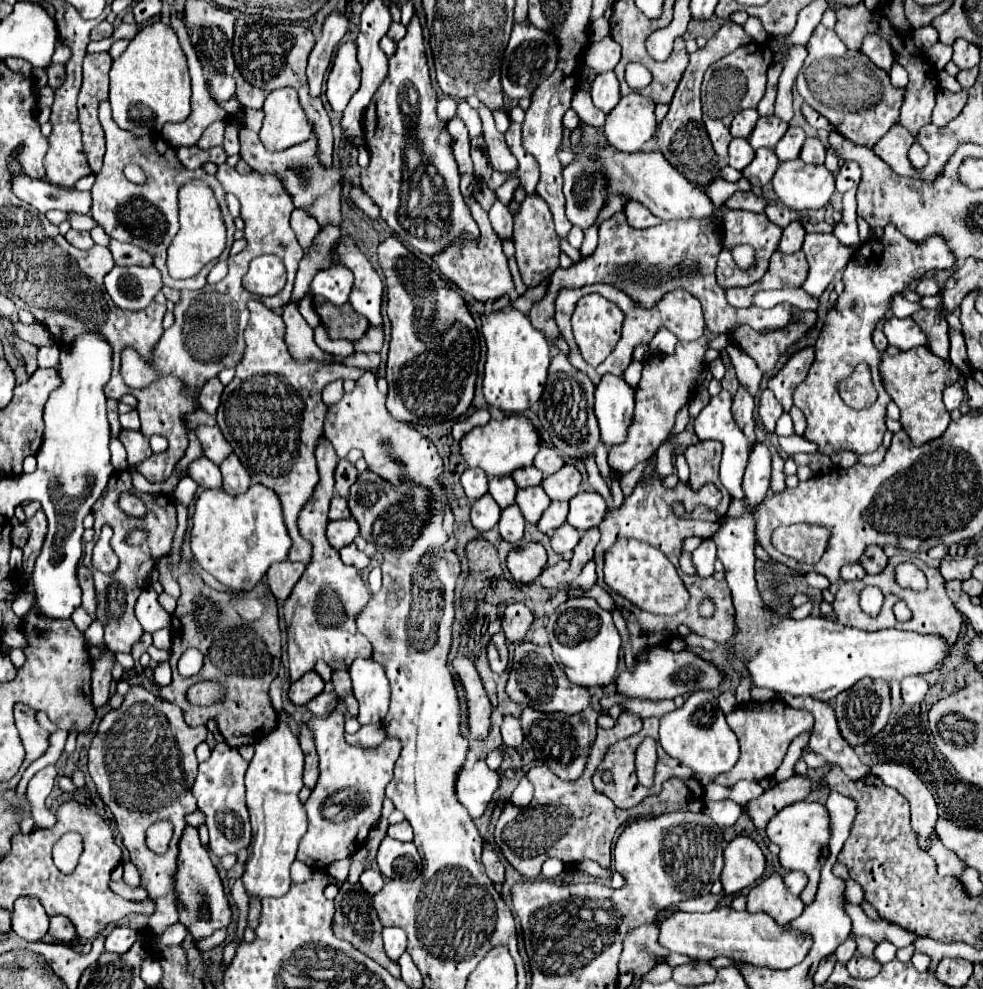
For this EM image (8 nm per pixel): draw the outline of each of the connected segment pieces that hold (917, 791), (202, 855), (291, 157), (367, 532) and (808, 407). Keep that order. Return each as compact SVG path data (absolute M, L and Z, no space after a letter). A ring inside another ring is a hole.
M874 765L872 773L878 775L888 787L900 791L910 803L910 823L918 841L920 851L928 851L930 839L936 831L938 805L922 779L906 765Z
M186 827L182 839L180 839L180 855L178 855L178 869L176 869L176 891L178 891L178 909L180 909L180 921L190 927L188 931L194 937L194 945L210 937L216 929L228 927L232 921L232 909L228 903L228 897L224 893L224 885L220 881L218 869L210 861L208 851L200 845L198 829Z
M232 95L232 99L220 103L216 101L218 107L222 107L230 119L238 121L238 129L240 129L240 155L242 159L258 173L274 173L282 179L282 187L286 187L286 193L292 197L292 203L296 209L304 209L308 215L312 215L318 223L320 229L328 227L328 225L342 225L342 203L340 203L340 193L342 193L342 181L344 181L344 171L336 169L336 167L324 167L320 163L318 157L318 139L310 137L308 141L288 147L286 151L276 151L270 153L264 149L264 145L258 139L258 131L262 127L262 119L264 119L264 111L262 109L240 109L240 103L236 99L236 95Z
M364 471L358 475L348 495L348 507L352 511L352 517L360 525L360 535L368 543L372 543L382 555L394 555L394 557L412 547L412 543L418 539L422 531L422 525L428 519L428 505L422 489L410 485L394 487L382 481L372 471Z
M890 223L884 227L884 235L868 241L860 247L856 257L848 263L842 273L844 291L838 301L826 315L826 325L820 331L820 337L814 345L816 359L808 371L808 377L798 385L794 393L794 405L806 415L808 427L804 437L814 441L820 447L820 453L832 455L836 451L856 451L860 455L876 451L882 445L882 437L886 433L884 415L886 405L890 403L890 395L884 391L878 363L880 353L872 343L872 331L882 321L886 311L890 309L890 301L894 295L904 293L906 285L912 279L920 279L932 269L950 269L954 267L956 257L946 247L946 241L940 235L930 235L926 243L908 241L896 227ZM858 363L866 363L872 371L874 389L878 391L878 399L870 409L854 410L848 407L836 389L836 383L848 377Z

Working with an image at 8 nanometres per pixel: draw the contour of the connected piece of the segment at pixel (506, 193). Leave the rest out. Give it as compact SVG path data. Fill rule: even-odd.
M510 177L500 189L496 189L496 197L498 197L498 201L502 203L502 205L510 205L512 203L512 199L514 199L514 191L516 191L516 187L520 185L520 181L516 179L516 177Z

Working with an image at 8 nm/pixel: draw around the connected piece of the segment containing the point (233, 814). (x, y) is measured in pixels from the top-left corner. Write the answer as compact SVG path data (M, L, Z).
M226 741L216 743L212 749L212 757L200 763L200 771L192 785L192 795L198 801L198 807L206 815L206 827L210 831L210 851L218 857L228 853L238 853L240 849L250 845L250 815L244 801L244 773L248 761L232 749Z

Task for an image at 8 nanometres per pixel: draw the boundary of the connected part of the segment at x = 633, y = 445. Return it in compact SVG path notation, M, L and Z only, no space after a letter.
M702 335L700 339L690 341L690 343L678 341L676 351L672 355L652 355L644 361L642 379L636 387L634 421L630 425L626 443L610 449L610 457L608 457L610 467L618 469L624 475L630 469L634 469L636 463L642 463L648 457L652 457L654 451L658 449L658 445L668 439L668 435L674 427L674 421L676 421L676 413L682 407L686 407L688 401L698 391L696 379L706 369L704 355L708 351L708 343L710 343L710 339L706 335Z

